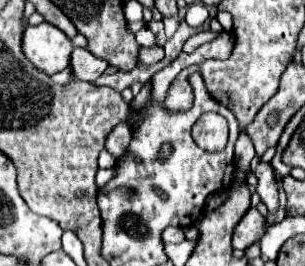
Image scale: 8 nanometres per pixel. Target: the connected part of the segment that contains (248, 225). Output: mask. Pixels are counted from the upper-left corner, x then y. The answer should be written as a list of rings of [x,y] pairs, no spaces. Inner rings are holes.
[[[251,207],[233,231],[233,249],[247,249],[251,243],[255,243],[263,235],[263,223],[265,217]]]

